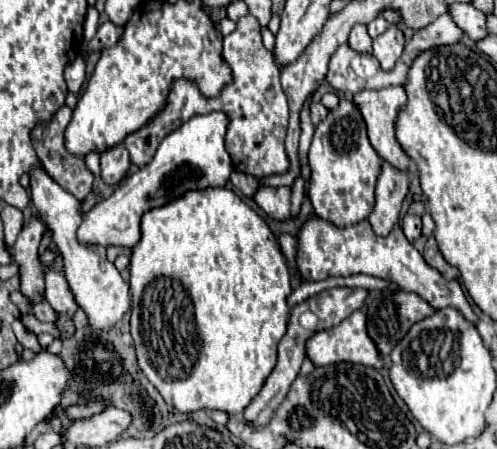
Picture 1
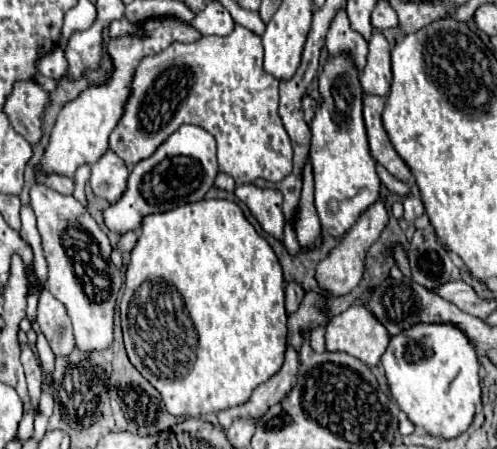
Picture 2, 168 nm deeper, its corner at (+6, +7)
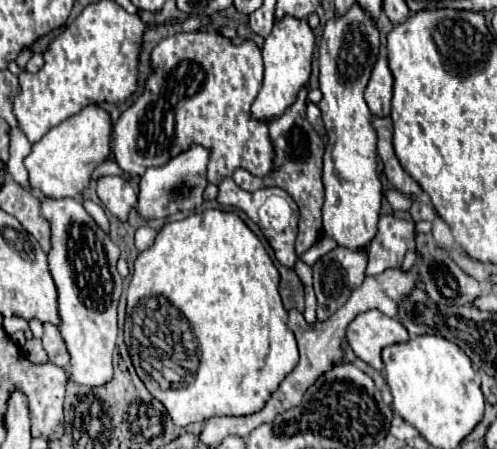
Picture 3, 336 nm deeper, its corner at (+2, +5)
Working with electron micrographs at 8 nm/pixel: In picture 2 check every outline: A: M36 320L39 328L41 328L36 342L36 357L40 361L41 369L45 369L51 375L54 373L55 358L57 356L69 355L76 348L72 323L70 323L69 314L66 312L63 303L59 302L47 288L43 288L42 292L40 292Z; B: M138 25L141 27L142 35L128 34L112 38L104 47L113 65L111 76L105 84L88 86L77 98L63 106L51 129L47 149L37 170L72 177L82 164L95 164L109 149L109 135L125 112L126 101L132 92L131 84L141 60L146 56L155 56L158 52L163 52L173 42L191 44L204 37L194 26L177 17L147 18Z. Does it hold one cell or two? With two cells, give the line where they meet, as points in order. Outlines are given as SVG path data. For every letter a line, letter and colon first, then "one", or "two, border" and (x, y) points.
A: two, border (41, 331), (48, 344), (55, 357)
B: one

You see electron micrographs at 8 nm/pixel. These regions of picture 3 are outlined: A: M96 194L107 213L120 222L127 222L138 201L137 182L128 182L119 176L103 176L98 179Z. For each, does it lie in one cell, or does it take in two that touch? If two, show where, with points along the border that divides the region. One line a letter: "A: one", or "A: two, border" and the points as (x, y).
A: one

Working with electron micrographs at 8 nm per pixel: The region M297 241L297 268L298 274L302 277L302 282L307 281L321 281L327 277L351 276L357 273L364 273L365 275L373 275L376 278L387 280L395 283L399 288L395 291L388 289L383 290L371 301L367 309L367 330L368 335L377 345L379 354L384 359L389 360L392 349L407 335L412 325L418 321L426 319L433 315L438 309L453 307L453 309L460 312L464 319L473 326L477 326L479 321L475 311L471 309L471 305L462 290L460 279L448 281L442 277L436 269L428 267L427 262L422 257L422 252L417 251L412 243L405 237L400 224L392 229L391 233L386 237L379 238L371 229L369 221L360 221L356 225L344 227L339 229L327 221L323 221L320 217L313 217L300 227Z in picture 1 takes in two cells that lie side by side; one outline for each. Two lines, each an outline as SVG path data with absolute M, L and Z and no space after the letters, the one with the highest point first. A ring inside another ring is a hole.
M313 217L300 227L297 241L297 268L302 282L321 281L327 277L351 276L357 273L373 275L376 278L395 283L400 289L417 293L434 308L453 307L473 326L479 321L475 311L462 290L460 279L448 281L436 269L428 267L412 243L405 237L400 224L386 237L379 238L371 229L369 221L339 229L320 217Z
M400 288L395 289L395 291L388 289L381 291L371 301L368 308L366 313L368 335L370 335L375 345L377 345L381 357L387 360L390 358L392 349L407 335L412 325L426 319L426 317L430 317L438 311L437 308L427 303L417 293L408 292Z

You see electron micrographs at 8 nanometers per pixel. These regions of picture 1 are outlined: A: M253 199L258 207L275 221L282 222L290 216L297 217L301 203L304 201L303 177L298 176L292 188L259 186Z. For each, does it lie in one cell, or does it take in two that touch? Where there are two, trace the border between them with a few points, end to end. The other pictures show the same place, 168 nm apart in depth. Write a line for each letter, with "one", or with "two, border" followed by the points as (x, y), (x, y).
A: two, border (292, 188), (290, 194), (290, 215)

